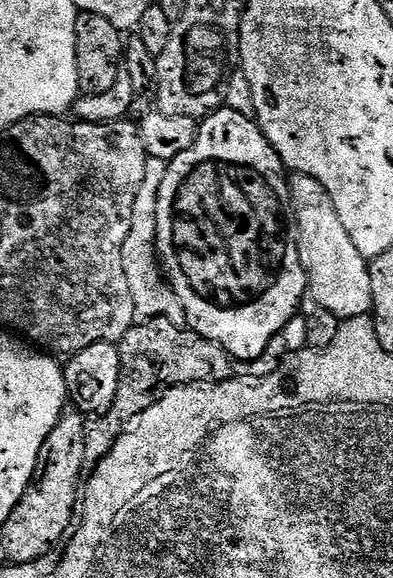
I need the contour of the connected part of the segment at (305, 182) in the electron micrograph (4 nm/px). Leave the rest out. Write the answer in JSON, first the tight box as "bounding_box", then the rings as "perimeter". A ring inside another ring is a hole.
{"bounding_box":[286,173,372,317],"perimeter":[[[292,173],[288,179],[286,201],[292,204],[292,217],[296,220],[294,240],[300,252],[300,262],[308,276],[308,293],[316,300],[321,309],[330,311],[336,317],[367,317],[372,311],[372,292],[370,291],[370,275],[368,274],[369,258],[358,255],[358,247],[350,240],[346,227],[342,227],[342,219],[338,219],[338,211],[322,183],[310,175]]]}

